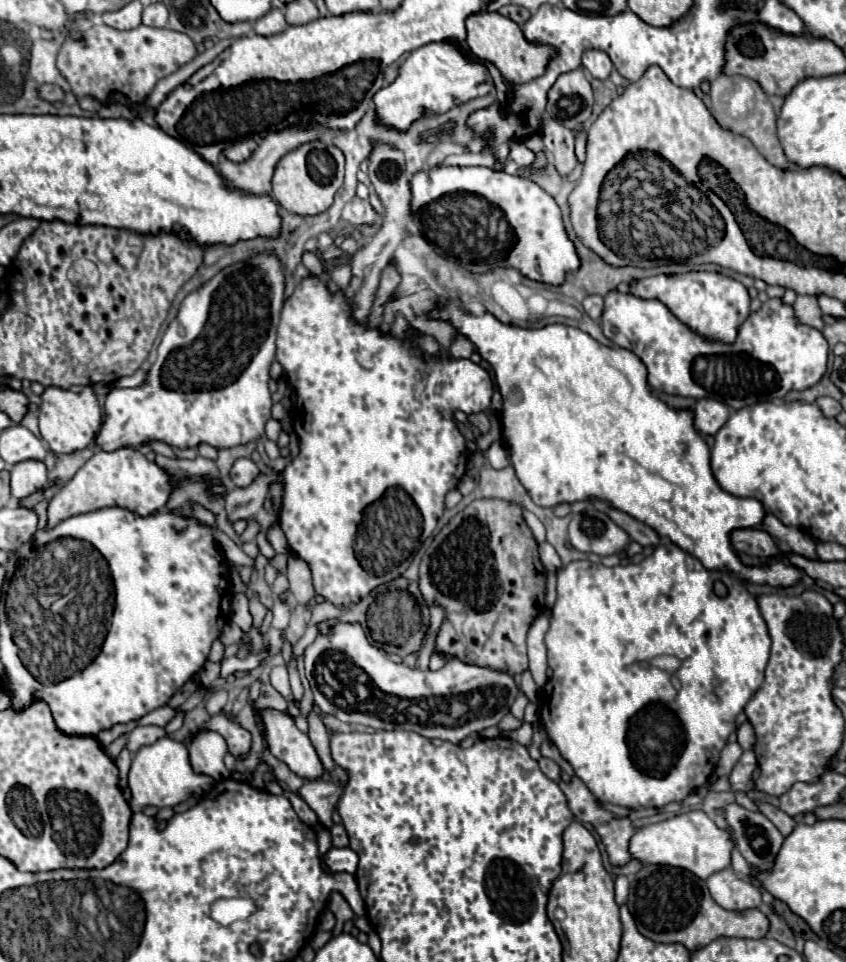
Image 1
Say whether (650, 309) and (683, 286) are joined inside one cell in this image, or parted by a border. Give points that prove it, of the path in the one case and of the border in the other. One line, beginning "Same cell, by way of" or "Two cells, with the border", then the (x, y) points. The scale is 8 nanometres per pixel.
Two cells, with the border (630, 293), (637, 298), (660, 300), (691, 330), (702, 334), (709, 340), (723, 341), (727, 344), (735, 341), (737, 330), (747, 319), (750, 311)

